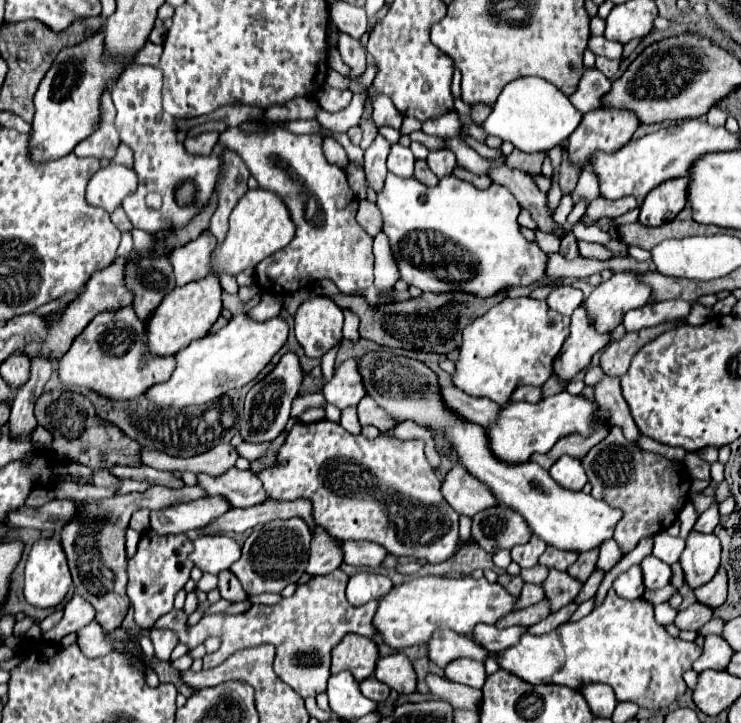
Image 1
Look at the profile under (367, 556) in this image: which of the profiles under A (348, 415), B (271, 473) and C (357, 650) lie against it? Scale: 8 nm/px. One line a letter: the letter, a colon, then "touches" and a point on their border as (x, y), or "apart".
A: apart
B: touches (369, 541)
C: apart

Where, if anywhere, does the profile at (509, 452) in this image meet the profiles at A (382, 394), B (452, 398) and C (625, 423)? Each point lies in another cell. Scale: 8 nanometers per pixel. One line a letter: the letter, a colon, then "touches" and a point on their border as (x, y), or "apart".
A: touches (498, 457)
B: touches (497, 419)
C: touches (597, 403)

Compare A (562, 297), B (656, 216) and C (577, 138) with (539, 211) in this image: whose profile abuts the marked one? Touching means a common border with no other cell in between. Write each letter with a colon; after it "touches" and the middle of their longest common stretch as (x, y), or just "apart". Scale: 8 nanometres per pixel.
A: apart
B: apart
C: apart

